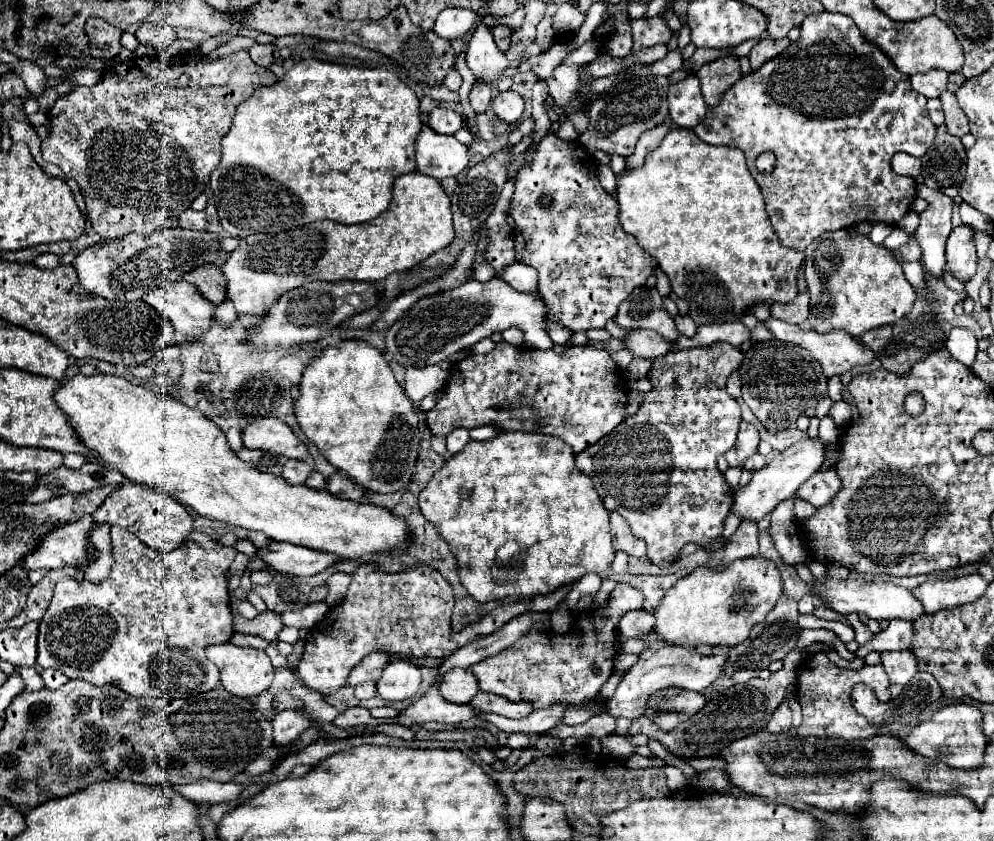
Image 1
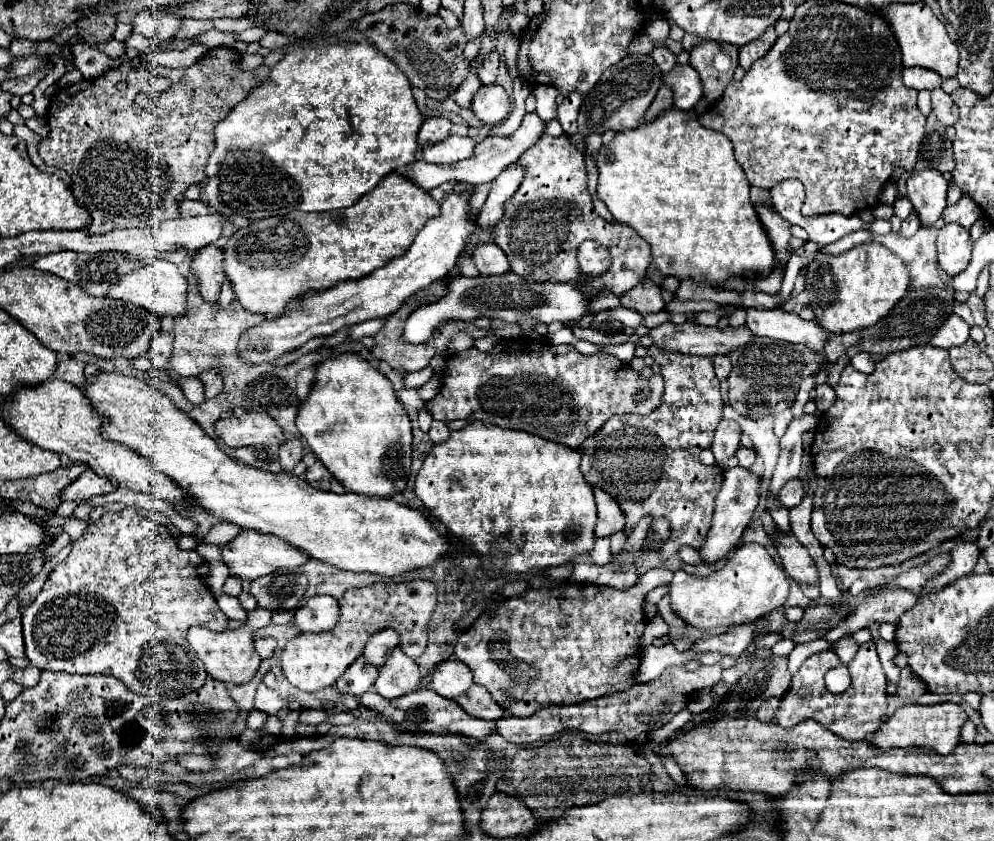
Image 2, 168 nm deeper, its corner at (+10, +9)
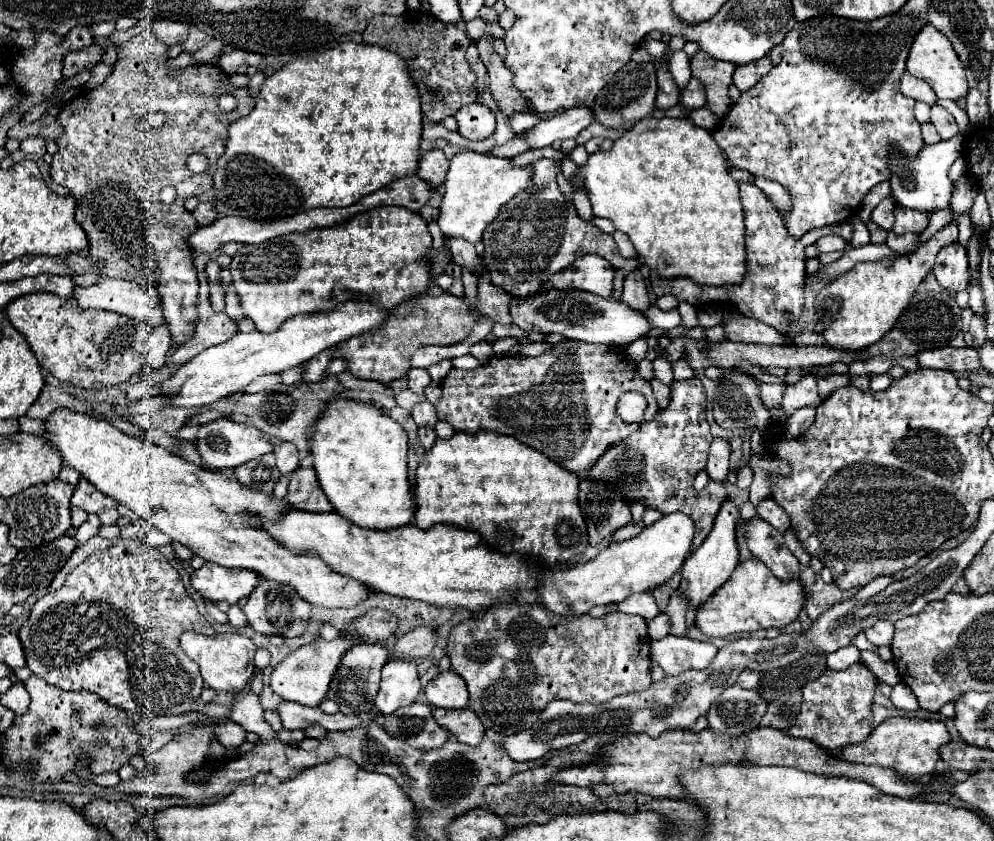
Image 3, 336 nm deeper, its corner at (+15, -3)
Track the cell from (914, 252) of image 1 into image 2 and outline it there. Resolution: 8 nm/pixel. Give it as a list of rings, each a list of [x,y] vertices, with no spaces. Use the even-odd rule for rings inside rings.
[[[913,209],[913,211],[911,211],[911,215],[903,221],[899,235],[903,235],[903,237],[911,237],[911,235],[915,235],[915,233],[917,233],[917,229],[919,229],[919,227],[921,227],[921,221],[917,219],[917,211]]]

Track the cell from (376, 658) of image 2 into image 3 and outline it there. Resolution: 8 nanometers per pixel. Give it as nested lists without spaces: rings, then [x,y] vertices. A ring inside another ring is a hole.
[[[422,625],[416,627],[412,631],[408,631],[406,635],[398,637],[394,641],[394,649],[392,655],[398,655],[398,659],[414,659],[414,657],[426,657],[436,641],[436,631]]]

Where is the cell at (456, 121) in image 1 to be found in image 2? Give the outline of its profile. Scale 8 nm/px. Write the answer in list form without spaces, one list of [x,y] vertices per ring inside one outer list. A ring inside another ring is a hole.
[[[441,115],[429,117],[419,129],[419,147],[427,147],[427,145],[433,145],[433,143],[439,143],[441,139],[447,139],[449,129],[451,129],[449,119],[445,119]]]

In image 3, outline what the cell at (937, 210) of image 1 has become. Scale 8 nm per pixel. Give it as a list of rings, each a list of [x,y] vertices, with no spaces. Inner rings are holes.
[[[954,135],[952,139],[938,141],[936,145],[924,145],[914,161],[892,161],[892,173],[896,173],[892,183],[892,195],[902,207],[916,209],[922,213],[934,213],[940,209],[946,209],[950,205],[950,197],[954,191],[952,181],[948,179],[950,165],[964,153],[964,137]]]

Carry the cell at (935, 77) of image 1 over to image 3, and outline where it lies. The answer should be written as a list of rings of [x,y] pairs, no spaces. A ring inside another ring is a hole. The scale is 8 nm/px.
[[[908,73],[900,81],[900,91],[902,91],[904,97],[916,99],[916,101],[924,101],[928,105],[932,105],[936,101],[936,95],[934,95],[932,87],[926,81],[920,81],[918,77],[912,77]]]

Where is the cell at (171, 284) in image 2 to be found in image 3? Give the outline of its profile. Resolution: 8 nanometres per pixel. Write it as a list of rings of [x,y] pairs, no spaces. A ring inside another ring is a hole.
[[[102,279],[96,285],[74,291],[80,307],[104,309],[146,321],[154,309],[162,309],[160,295],[152,287],[140,287],[128,279]]]

